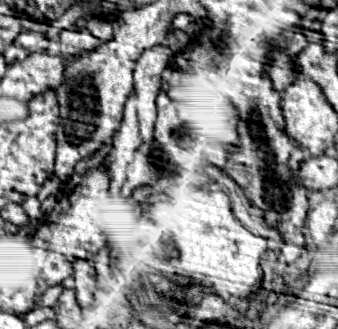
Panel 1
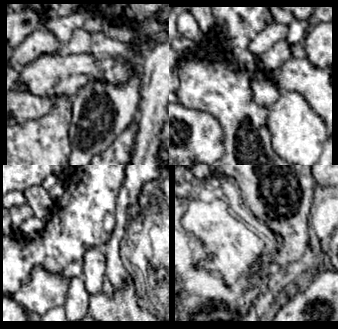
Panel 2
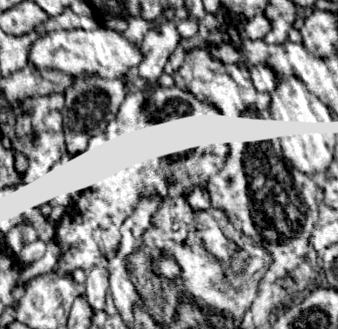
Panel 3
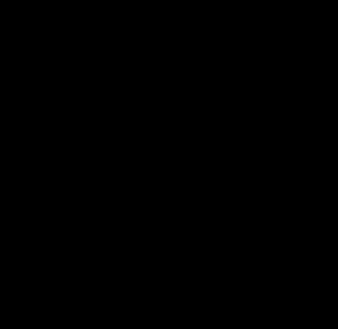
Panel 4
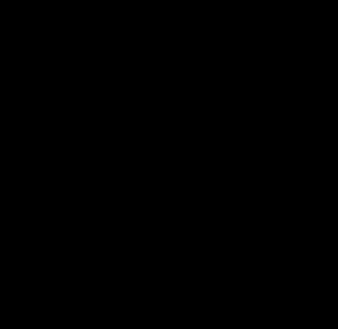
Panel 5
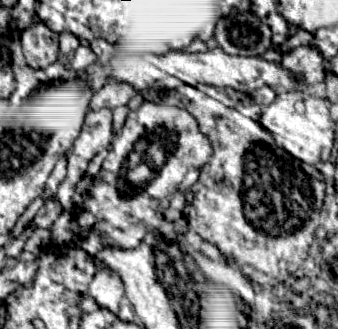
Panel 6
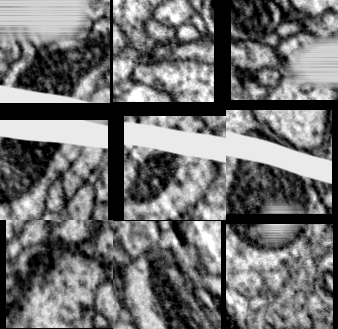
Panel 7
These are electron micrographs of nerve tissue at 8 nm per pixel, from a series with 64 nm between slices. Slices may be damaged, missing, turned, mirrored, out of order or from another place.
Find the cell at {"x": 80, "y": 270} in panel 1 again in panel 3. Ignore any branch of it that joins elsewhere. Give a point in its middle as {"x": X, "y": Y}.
{"x": 97, "y": 279}

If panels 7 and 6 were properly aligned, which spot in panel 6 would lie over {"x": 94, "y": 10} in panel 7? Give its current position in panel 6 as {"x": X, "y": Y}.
{"x": 95, "y": 34}

